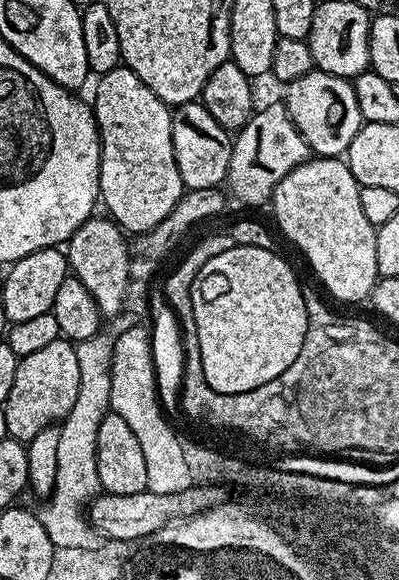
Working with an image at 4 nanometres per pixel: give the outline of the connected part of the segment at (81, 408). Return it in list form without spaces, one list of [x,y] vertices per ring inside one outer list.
[[[124,310],[110,317],[93,338],[85,338],[75,344],[77,366],[81,366],[81,386],[77,390],[77,402],[73,402],[73,410],[69,410],[59,428],[55,489],[44,503],[48,504],[37,512],[44,526],[53,533],[56,548],[93,550],[100,547],[100,533],[88,523],[85,515],[88,505],[101,492],[97,474],[97,430],[101,426],[101,418],[107,416],[111,407],[111,359],[115,337],[125,334],[125,330],[129,330],[135,323],[137,316],[130,310]]]

